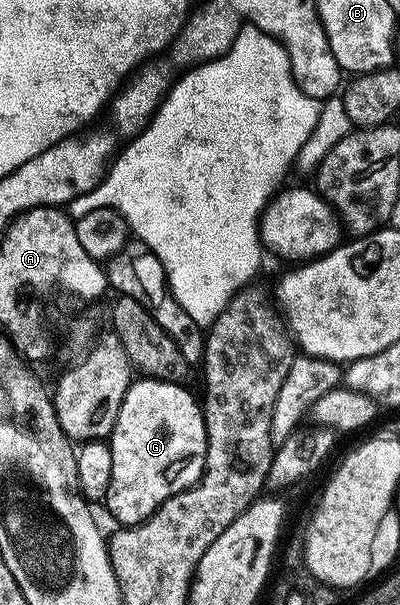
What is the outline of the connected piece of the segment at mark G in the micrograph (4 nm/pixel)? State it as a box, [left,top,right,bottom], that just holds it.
[105,379,207,526]

